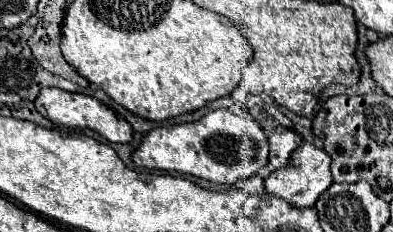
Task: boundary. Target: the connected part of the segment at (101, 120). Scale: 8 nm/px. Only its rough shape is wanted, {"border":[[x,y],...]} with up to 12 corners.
{"border":[[41,90],[39,114],[131,144],[131,124],[93,96]]}

